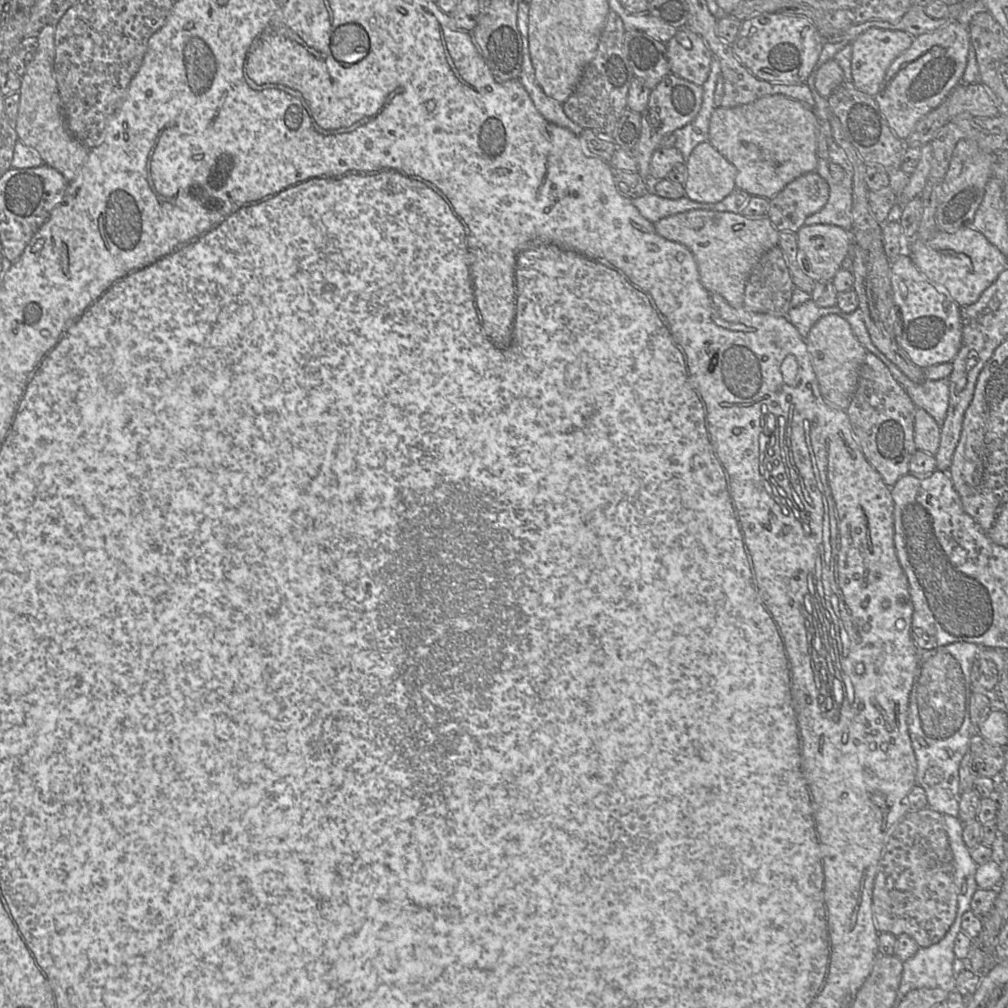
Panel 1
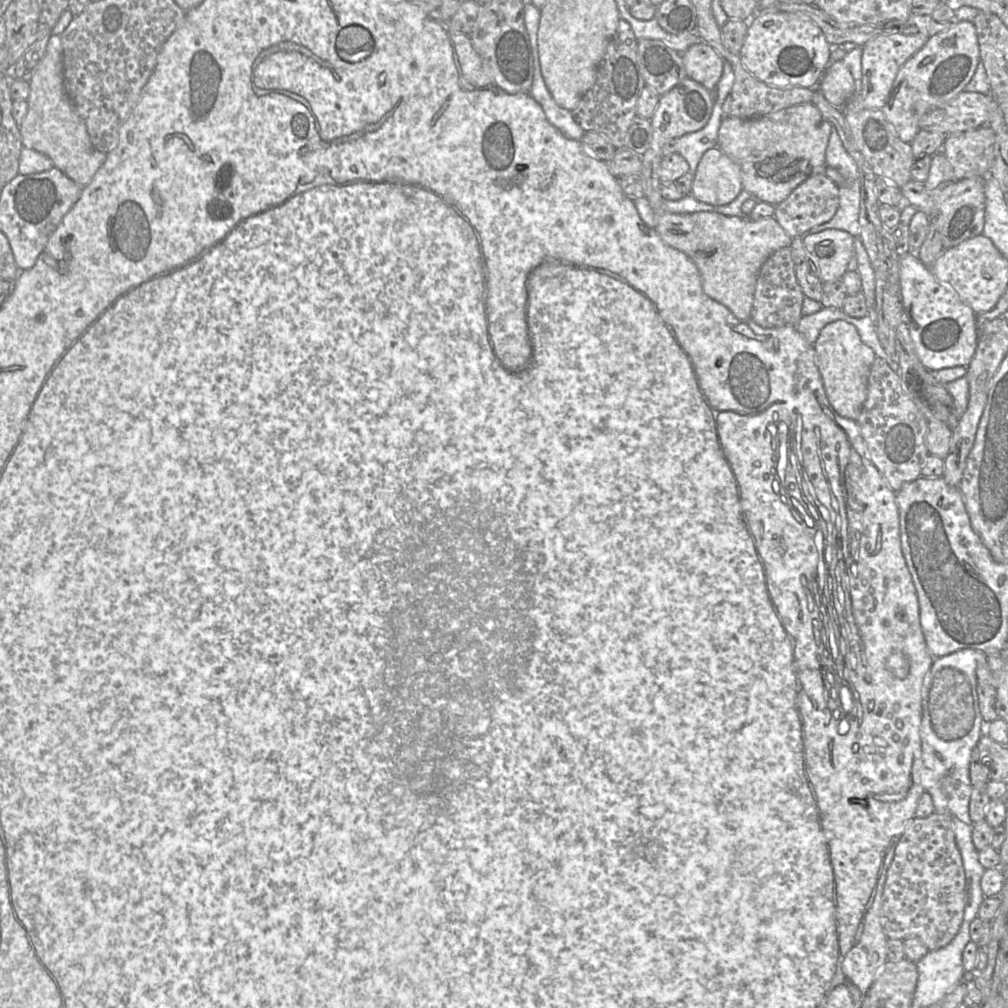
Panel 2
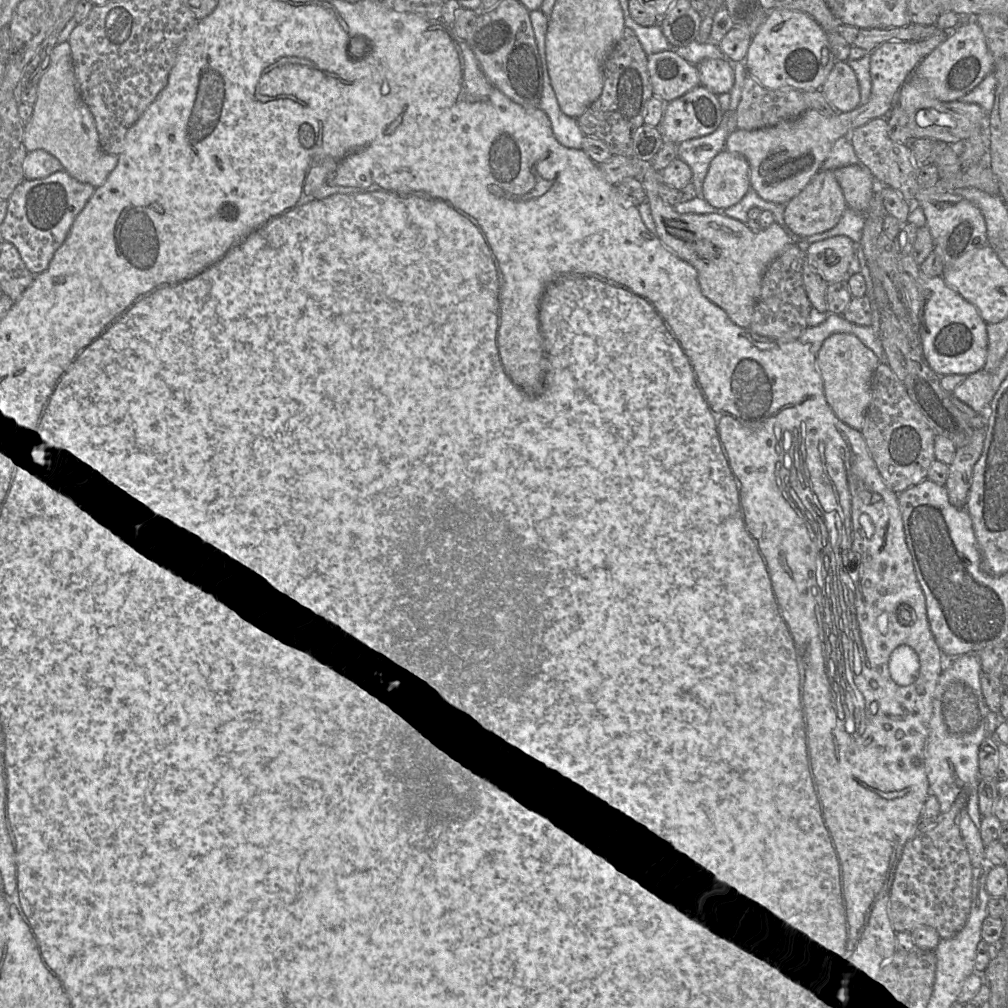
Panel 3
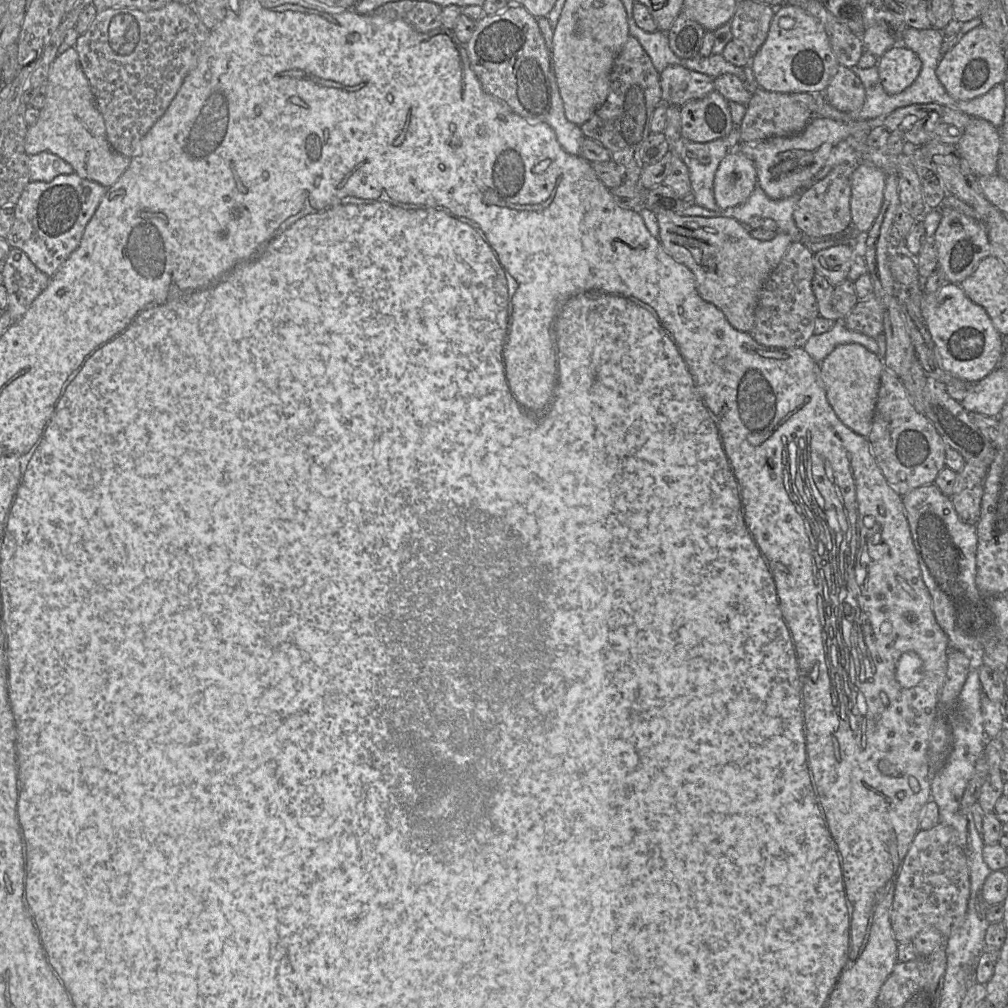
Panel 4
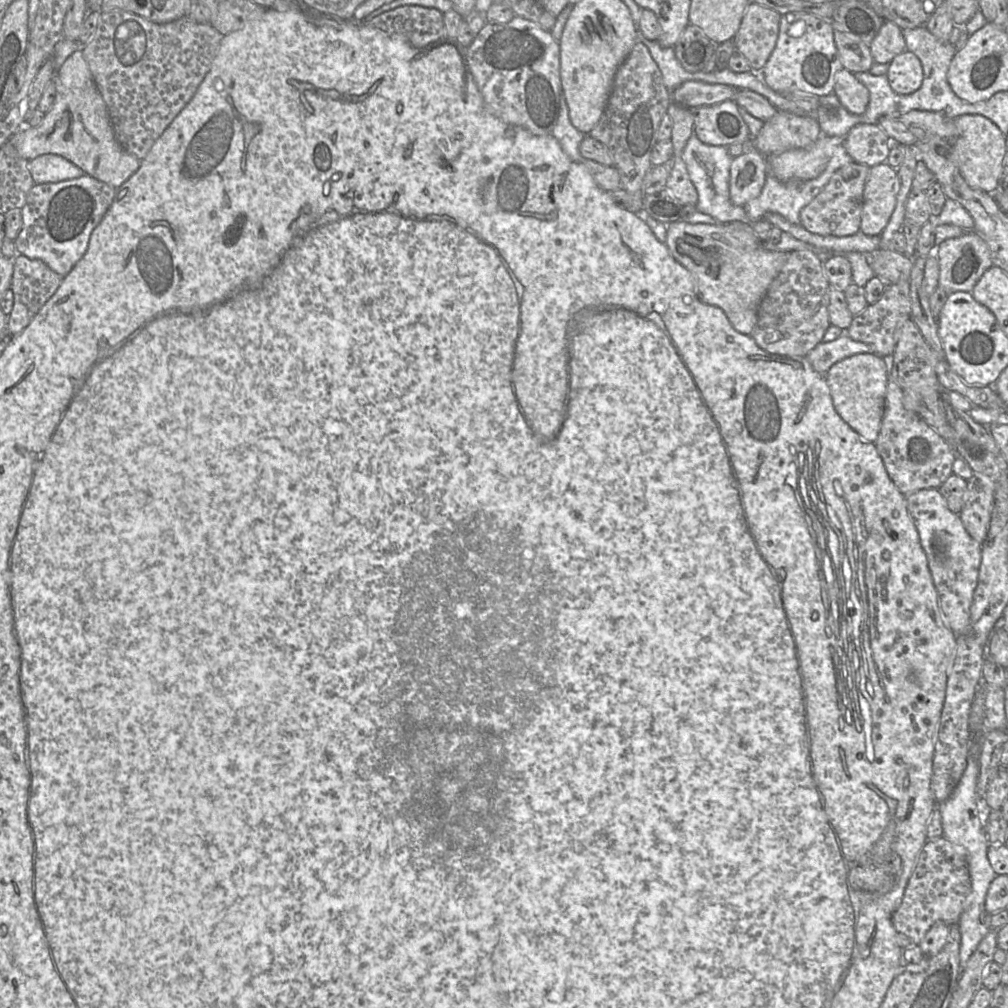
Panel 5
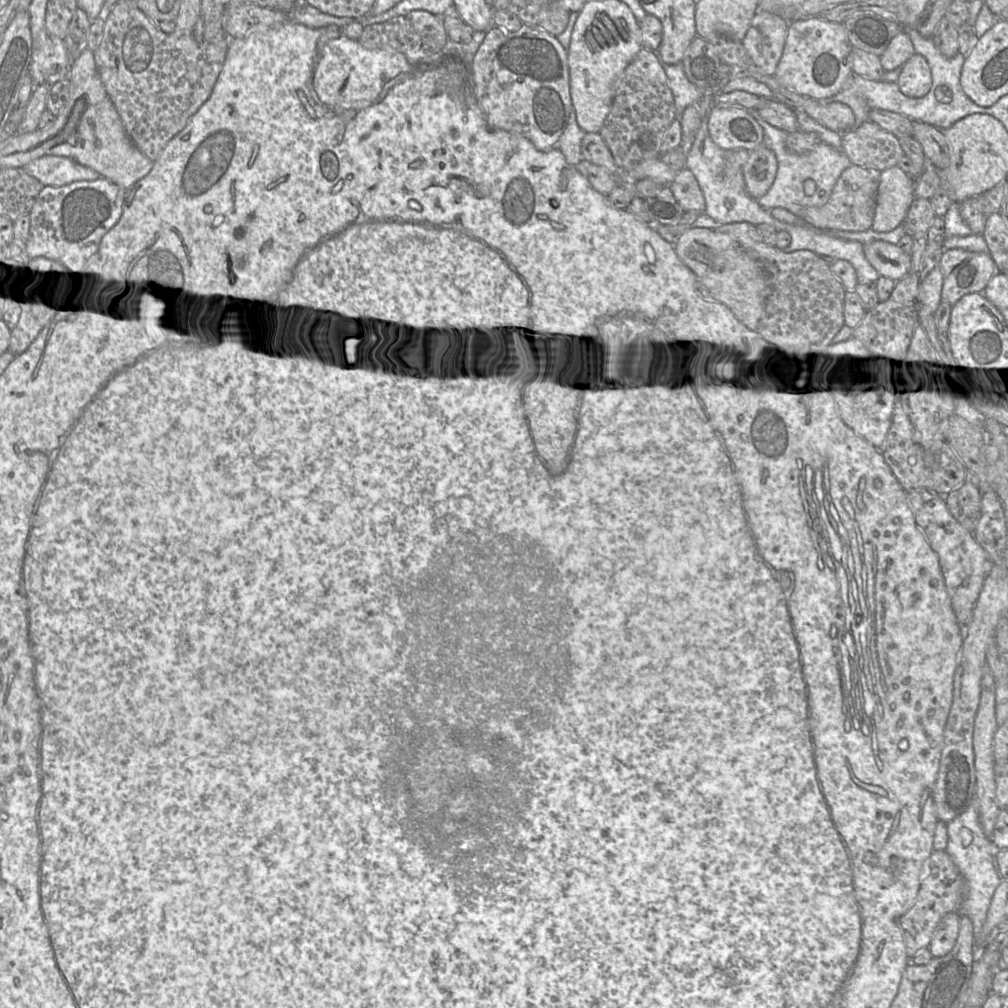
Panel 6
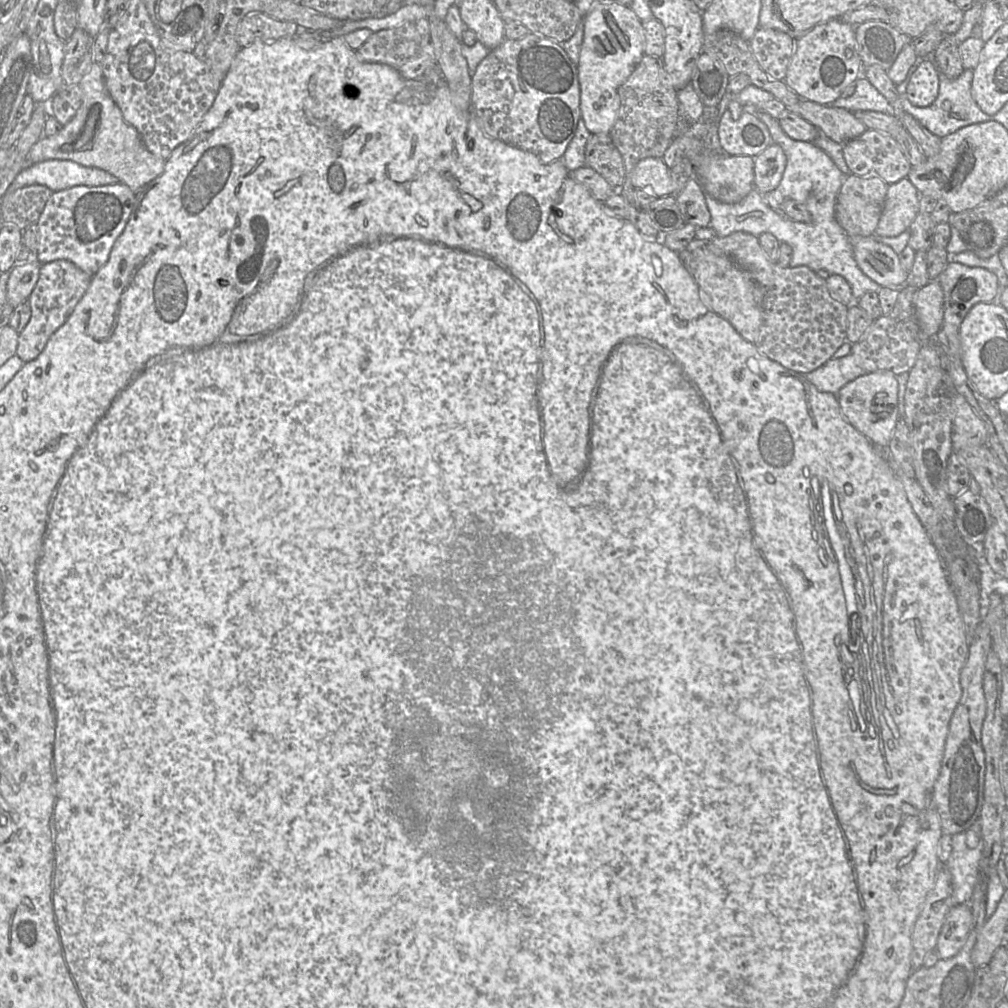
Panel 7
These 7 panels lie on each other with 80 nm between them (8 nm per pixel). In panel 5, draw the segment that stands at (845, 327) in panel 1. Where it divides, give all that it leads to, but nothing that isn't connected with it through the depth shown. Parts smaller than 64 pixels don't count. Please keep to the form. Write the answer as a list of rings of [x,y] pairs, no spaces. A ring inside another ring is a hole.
[[[875,353],[847,357],[825,374],[834,409],[840,418],[860,437],[875,444],[884,415],[889,375],[887,360]]]

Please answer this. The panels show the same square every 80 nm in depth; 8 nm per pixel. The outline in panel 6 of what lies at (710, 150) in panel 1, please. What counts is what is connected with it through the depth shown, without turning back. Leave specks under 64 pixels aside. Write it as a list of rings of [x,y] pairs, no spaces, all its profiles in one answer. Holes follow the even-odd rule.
[[[764,145],[750,151],[742,167],[745,188],[751,197],[758,199],[771,188],[778,170],[775,153]]]

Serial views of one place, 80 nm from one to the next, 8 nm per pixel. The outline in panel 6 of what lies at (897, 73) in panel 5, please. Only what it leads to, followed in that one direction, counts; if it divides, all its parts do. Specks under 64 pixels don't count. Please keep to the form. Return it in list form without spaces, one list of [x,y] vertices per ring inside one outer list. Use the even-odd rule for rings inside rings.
[[[914,54],[901,67],[896,81],[900,91],[910,98],[921,98],[931,89],[932,76],[927,60]]]

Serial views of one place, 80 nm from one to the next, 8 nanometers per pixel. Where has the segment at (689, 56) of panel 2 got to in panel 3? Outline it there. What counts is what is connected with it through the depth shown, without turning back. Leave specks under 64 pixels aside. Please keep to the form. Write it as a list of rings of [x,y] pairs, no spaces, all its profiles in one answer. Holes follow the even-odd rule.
[[[705,59],[698,65],[701,85],[716,95],[729,93],[735,81],[734,70],[724,59]]]

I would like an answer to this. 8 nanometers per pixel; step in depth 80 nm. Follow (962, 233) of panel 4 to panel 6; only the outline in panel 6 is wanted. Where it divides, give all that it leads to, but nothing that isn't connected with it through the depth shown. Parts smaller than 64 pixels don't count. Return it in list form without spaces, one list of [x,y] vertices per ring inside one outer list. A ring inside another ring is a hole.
[[[955,248],[943,251],[939,267],[942,275],[941,301],[944,301],[951,308],[964,295],[982,293],[989,280],[999,272],[989,253]]]

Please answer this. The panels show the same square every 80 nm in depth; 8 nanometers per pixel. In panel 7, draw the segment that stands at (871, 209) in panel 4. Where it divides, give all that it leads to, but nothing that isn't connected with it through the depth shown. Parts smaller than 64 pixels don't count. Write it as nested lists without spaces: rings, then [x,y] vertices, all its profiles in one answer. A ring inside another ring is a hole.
[[[908,178],[890,184],[875,235],[895,237],[908,230],[920,212],[920,195]]]

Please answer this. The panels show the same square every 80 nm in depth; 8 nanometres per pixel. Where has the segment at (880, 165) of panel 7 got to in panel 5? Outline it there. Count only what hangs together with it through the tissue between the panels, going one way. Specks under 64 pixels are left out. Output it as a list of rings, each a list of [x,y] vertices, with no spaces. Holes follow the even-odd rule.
[[[878,124],[857,125],[841,141],[853,162],[870,168],[886,162],[893,144]]]

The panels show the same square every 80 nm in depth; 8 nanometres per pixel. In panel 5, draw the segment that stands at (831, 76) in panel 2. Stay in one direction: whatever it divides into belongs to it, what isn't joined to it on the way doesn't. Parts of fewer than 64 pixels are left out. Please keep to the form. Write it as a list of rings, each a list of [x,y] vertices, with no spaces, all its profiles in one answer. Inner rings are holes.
[[[844,67],[835,74],[833,93],[838,97],[841,105],[853,114],[865,112],[869,103],[867,88]]]

